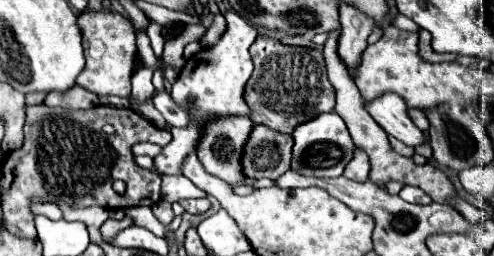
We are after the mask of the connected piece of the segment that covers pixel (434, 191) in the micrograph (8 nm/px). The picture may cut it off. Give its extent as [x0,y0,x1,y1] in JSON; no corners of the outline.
[324,30,454,202]

